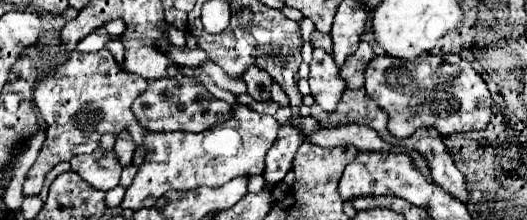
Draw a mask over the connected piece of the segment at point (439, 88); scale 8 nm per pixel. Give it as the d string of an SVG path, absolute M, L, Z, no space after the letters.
M459 54L419 56L415 62L375 56L363 72L367 94L389 112L389 130L397 138L411 136L417 128L435 128L443 138L485 130L491 120L491 92L481 74Z

